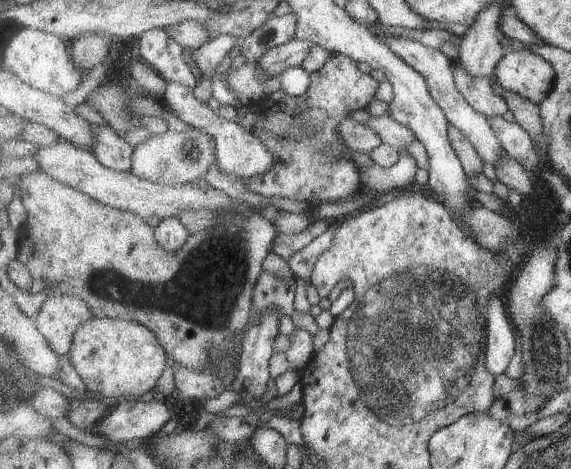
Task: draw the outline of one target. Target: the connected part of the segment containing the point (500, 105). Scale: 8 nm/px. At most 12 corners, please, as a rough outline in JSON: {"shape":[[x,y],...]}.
{"shape":[[453,61],[458,90],[478,113],[496,118],[509,110],[491,77],[472,78]]}

